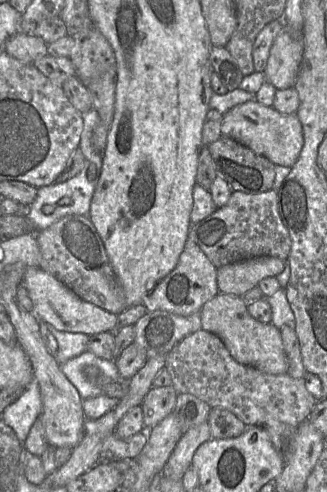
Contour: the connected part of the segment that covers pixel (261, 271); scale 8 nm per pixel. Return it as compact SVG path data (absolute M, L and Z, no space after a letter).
M261 256L224 265L217 269L217 285L220 293L242 296L256 287L266 277L280 274L287 261Z

